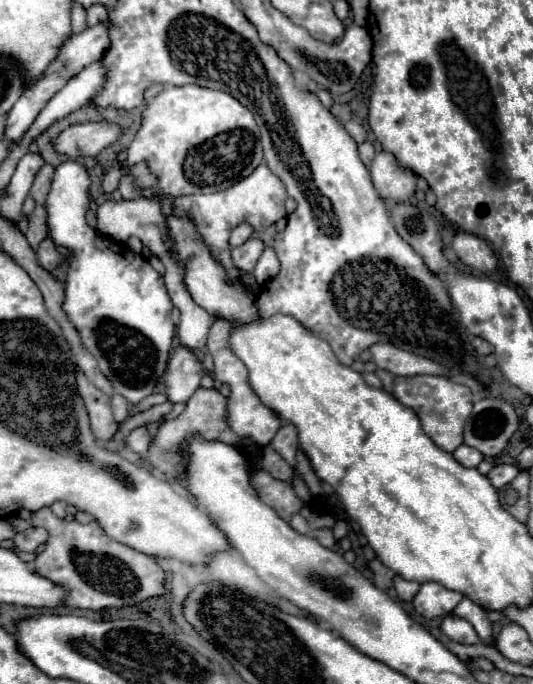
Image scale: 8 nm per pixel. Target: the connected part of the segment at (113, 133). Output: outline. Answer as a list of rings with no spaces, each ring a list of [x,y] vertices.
[[[78,123],[70,125],[52,141],[56,153],[76,157],[96,157],[102,149],[118,141],[122,129],[116,123]]]

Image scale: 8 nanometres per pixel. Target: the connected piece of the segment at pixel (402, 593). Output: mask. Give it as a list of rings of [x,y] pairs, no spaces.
[[[400,575],[394,577],[394,589],[398,593],[398,597],[404,601],[404,603],[410,603],[414,599],[414,595],[418,593],[420,589],[420,583],[418,581],[406,581],[402,579]]]

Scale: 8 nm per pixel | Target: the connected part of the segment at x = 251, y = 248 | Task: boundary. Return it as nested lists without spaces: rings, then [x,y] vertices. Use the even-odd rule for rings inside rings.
[[[248,239],[246,243],[242,243],[240,247],[234,247],[232,249],[232,261],[234,261],[234,265],[238,267],[238,269],[242,269],[242,271],[252,271],[254,269],[254,265],[256,265],[256,261],[258,261],[258,257],[262,255],[262,251],[264,251],[264,241],[260,241],[260,239]]]

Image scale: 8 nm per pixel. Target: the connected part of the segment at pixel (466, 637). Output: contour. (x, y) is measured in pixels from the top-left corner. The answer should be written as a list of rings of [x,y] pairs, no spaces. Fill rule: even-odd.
[[[456,615],[444,617],[440,629],[442,629],[452,641],[456,641],[456,643],[474,645],[474,643],[480,641],[478,635],[476,635],[476,631],[474,631],[474,627],[472,627],[466,619],[460,619],[460,617],[456,617]]]

